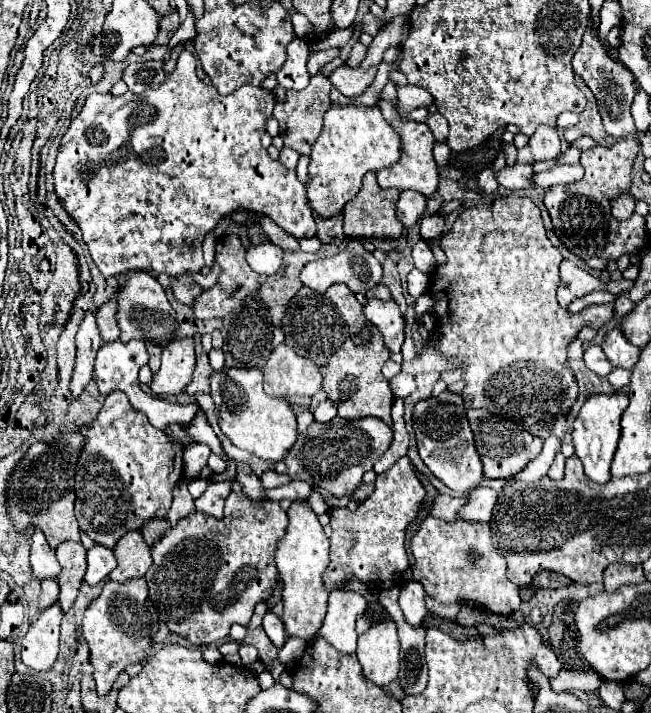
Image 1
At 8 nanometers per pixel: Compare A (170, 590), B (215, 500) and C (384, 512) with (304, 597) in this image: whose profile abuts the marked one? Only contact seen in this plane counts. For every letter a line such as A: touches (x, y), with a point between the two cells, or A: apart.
A: touches (278, 543)
B: apart
C: touches (326, 567)

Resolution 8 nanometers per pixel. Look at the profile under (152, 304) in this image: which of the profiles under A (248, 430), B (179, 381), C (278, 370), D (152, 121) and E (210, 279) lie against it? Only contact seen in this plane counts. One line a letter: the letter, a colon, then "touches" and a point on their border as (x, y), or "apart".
A: apart
B: touches (168, 343)
C: apart
D: touches (141, 270)
E: apart

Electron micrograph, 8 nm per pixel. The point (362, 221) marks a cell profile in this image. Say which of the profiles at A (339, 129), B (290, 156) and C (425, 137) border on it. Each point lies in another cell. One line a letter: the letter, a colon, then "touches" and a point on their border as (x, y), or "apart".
A: touches (359, 190)
B: apart
C: touches (382, 187)

